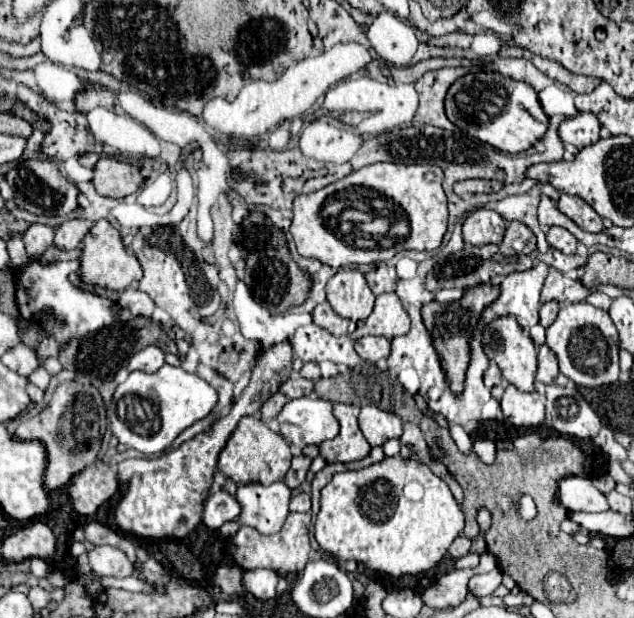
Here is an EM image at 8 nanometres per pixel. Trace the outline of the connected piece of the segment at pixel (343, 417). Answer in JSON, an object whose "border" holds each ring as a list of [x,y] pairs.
{"border":[[[336,403],[334,415],[338,417],[340,433],[334,439],[324,441],[320,445],[320,455],[328,463],[338,463],[338,461],[350,463],[350,461],[364,459],[370,453],[370,443],[364,439],[360,427],[358,427],[356,411],[352,411],[350,405]]]}

